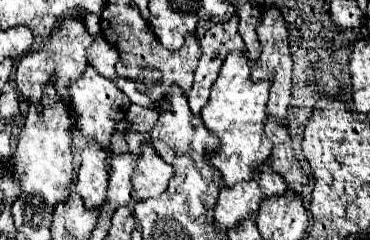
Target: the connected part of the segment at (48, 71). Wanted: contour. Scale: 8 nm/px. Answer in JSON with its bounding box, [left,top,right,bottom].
[16,16,96,104]

